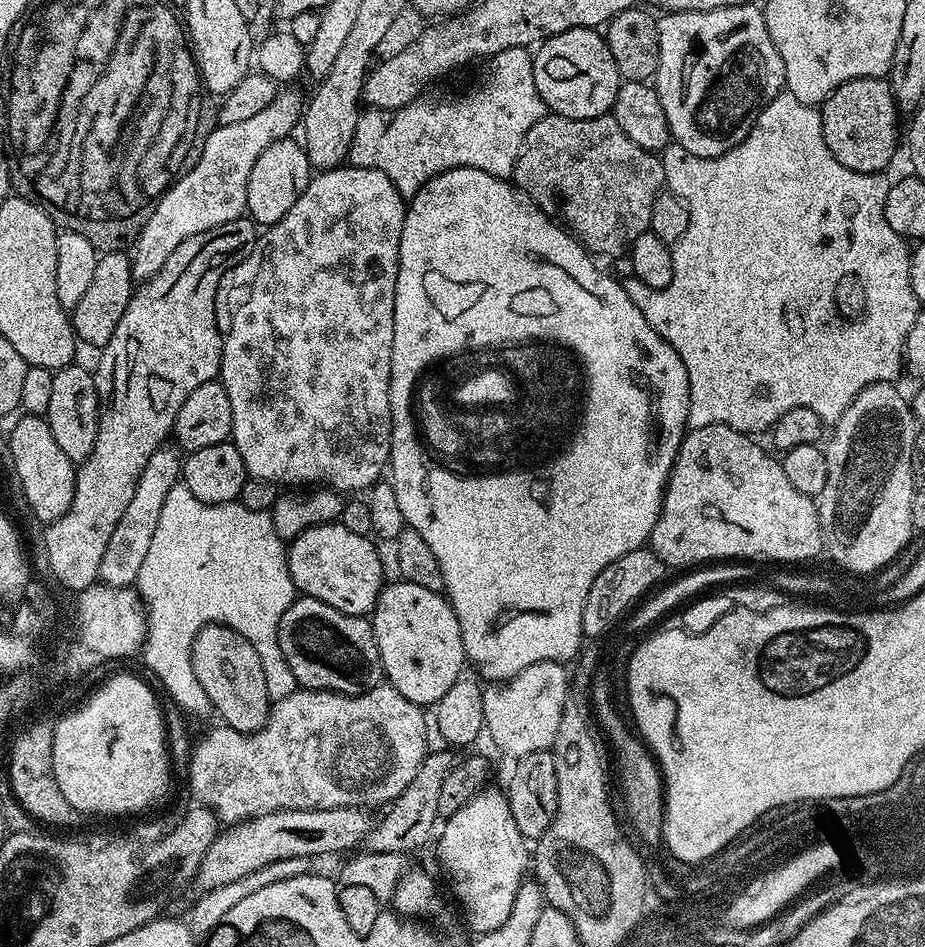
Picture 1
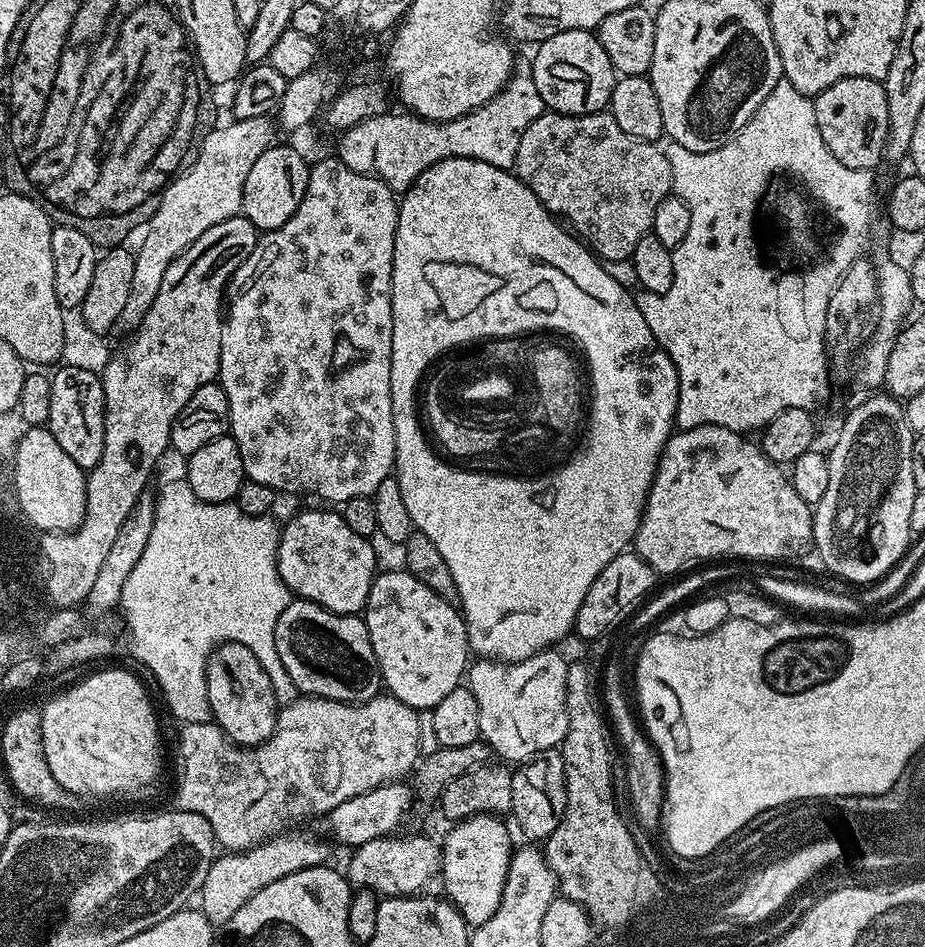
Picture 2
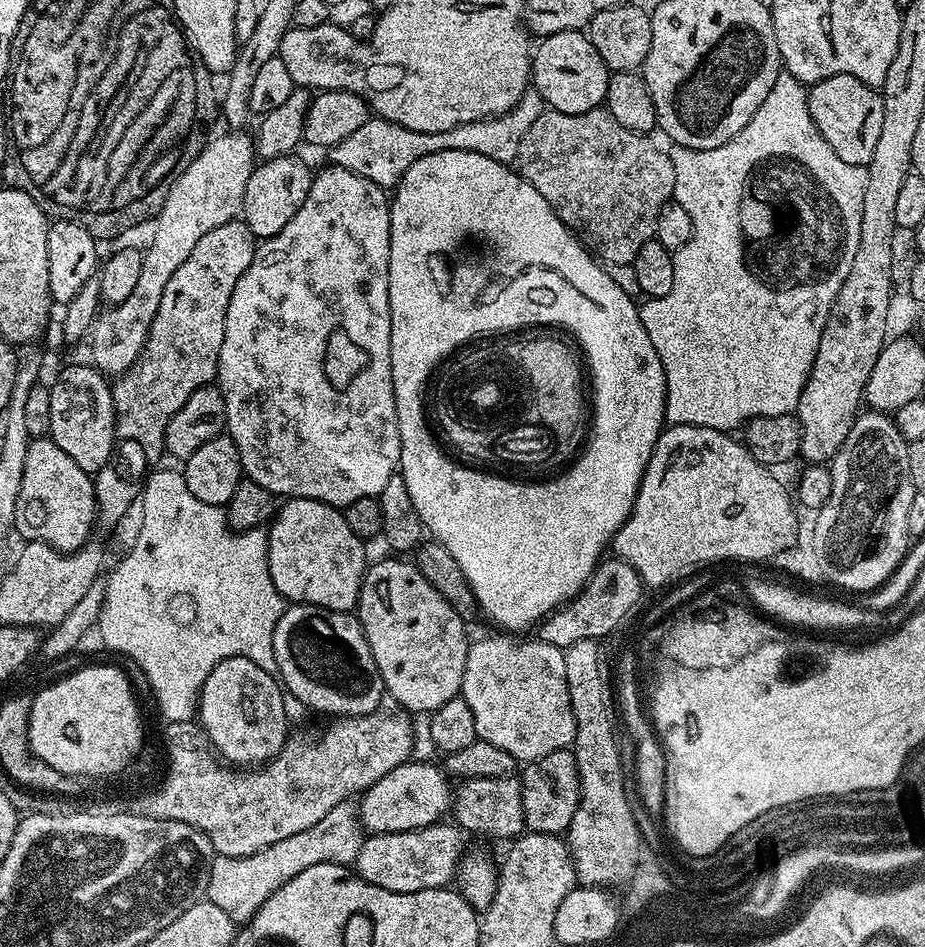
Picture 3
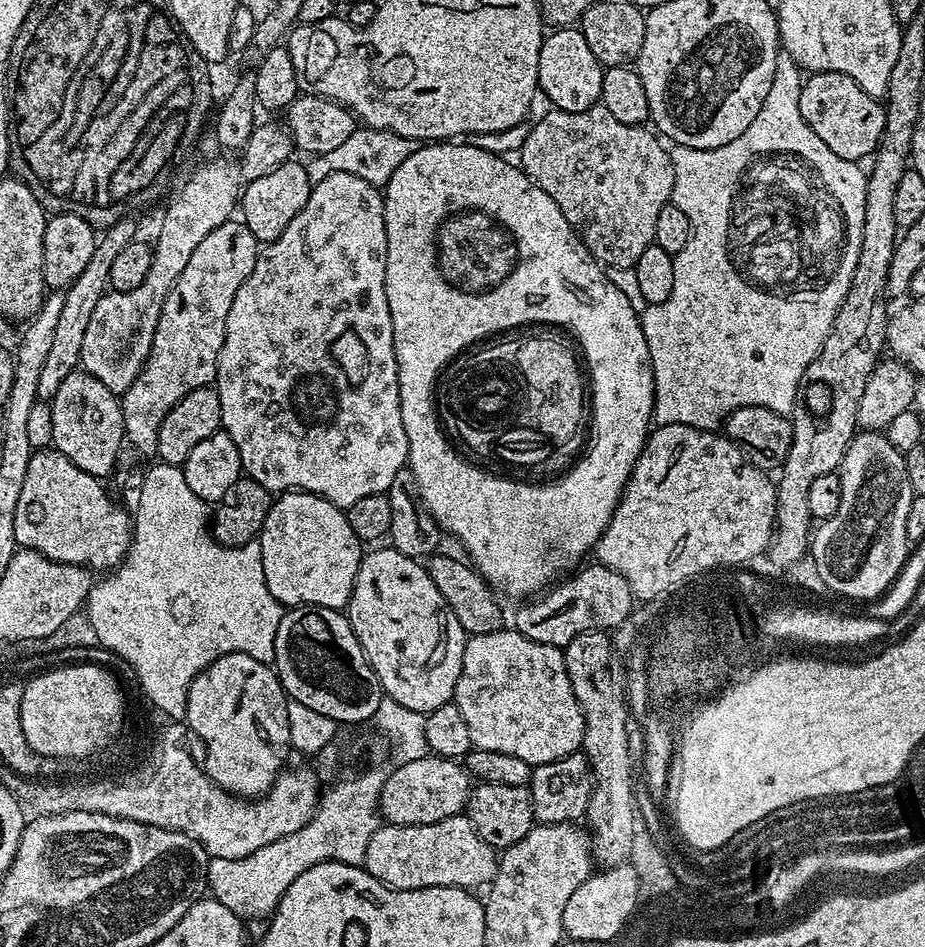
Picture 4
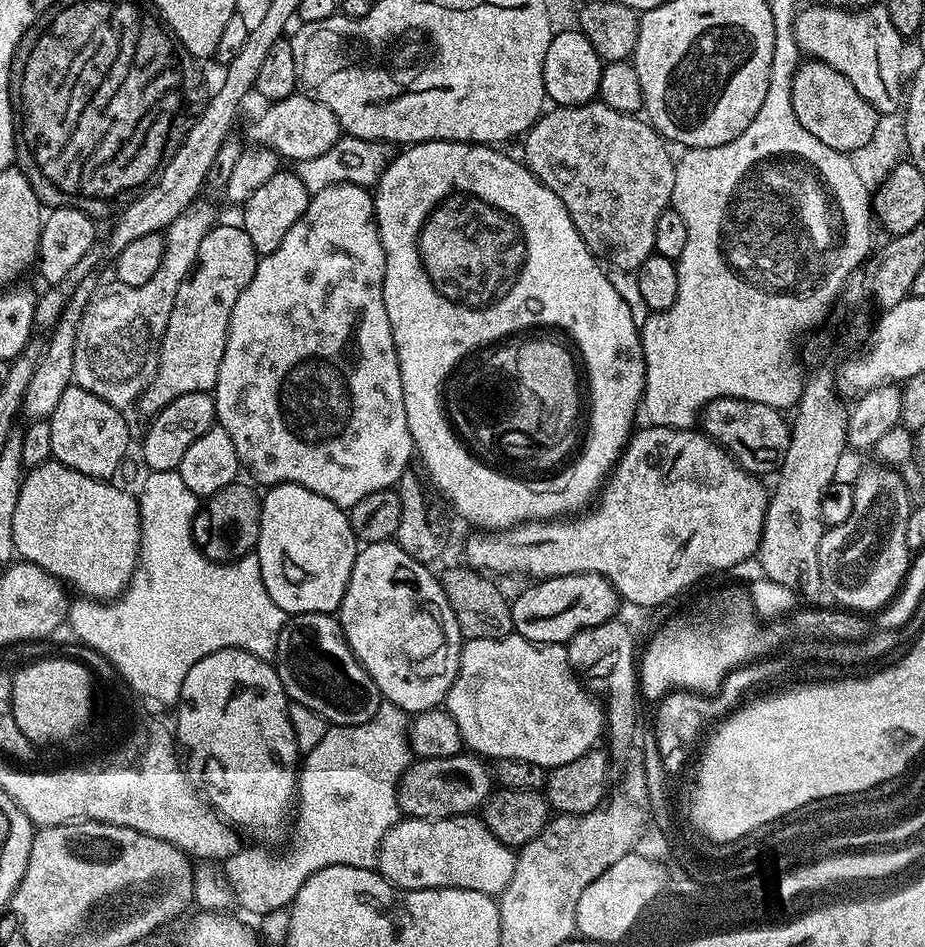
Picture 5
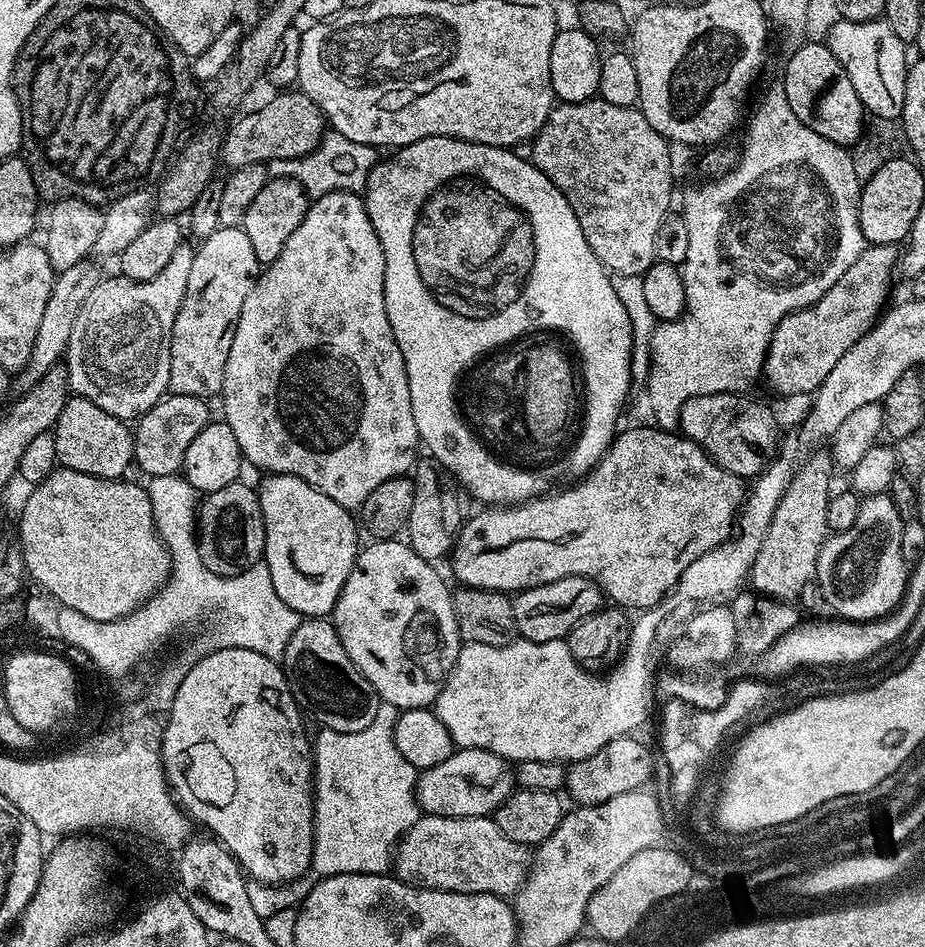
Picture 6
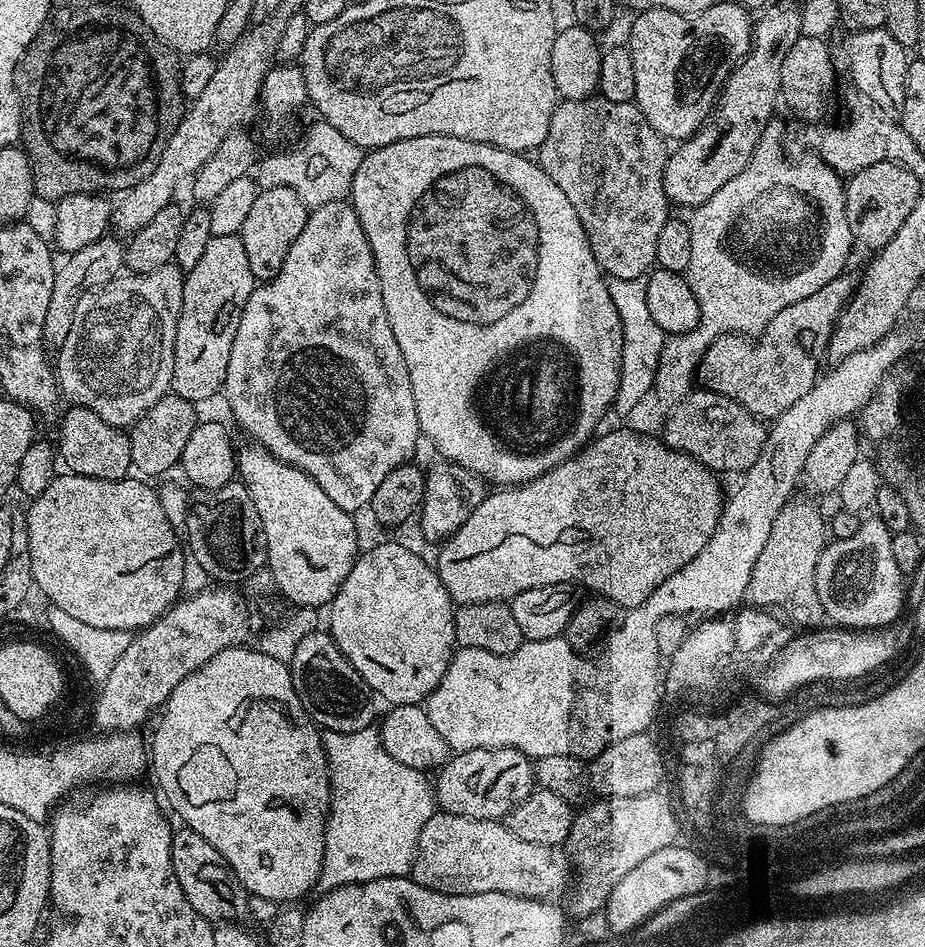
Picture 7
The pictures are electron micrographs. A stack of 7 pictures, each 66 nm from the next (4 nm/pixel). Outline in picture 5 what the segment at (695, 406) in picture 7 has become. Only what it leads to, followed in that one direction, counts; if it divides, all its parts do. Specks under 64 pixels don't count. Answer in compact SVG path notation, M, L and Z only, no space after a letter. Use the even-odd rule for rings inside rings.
M718 398L711 400L704 407L702 413L702 431L704 435L712 437L720 447L728 451L728 455L736 461L740 467L753 474L765 474L764 472L775 473L781 462L786 458L786 450L790 450L790 438L792 429L789 421L784 420L785 413L779 408L762 406L762 402L750 402L738 398Z

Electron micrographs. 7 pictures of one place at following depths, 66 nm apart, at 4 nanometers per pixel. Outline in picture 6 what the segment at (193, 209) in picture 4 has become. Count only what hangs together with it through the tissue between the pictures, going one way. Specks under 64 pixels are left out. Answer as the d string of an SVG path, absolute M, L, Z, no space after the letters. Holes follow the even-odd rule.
M181 246L174 250L174 258L162 271L149 280L125 280L119 274L101 279L90 290L78 310L74 326L70 331L70 342L66 353L68 386L75 395L94 402L106 414L125 422L135 422L145 416L169 391L170 382L170 338L174 330L174 318L178 318L178 306L186 294L186 281L190 278L193 249Z

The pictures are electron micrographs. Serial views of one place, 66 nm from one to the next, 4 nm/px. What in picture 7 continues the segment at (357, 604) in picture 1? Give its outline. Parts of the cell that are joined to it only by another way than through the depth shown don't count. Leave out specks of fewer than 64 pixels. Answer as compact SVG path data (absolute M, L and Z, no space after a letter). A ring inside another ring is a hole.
M248 442L245 448L241 447L237 451L236 466L239 479L248 487L248 493L254 502L254 506L258 506L258 518L262 518L262 526L266 534L266 546L268 547L268 562L266 568L267 571L272 571L272 580L276 583L277 590L292 603L292 606L316 610L319 609L319 604L324 604L323 606L331 605L332 599L334 599L337 590L340 589L342 582L346 578L346 574L350 574L352 563L356 561L358 555L358 547L356 548L356 524L352 521L355 519L338 506L334 506L334 502L330 502L330 498L326 498L322 486L318 486L318 482L314 482L314 478L310 478L302 470L298 470L278 458L274 458L266 449L257 446L255 443Z

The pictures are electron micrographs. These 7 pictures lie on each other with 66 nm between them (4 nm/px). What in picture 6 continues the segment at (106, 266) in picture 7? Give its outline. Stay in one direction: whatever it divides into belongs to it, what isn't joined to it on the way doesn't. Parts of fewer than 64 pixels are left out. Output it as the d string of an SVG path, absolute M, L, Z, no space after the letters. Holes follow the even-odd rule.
M87 260L70 266L69 270L60 272L53 279L50 298L47 299L45 313L42 314L41 325L38 326L38 334L34 338L34 350L30 350L30 362L26 362L23 370L14 376L14 388L17 393L29 392L41 376L45 376L61 363L62 357L67 353L70 331L73 329L78 310L90 290L94 290L94 286L102 279L102 273L92 263L94 262Z

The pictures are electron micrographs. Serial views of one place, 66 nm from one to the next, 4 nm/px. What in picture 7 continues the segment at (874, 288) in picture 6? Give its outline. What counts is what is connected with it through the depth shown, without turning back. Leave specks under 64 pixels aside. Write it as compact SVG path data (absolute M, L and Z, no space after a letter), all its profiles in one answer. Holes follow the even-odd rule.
M841 274L826 282L822 290L814 290L814 294L786 306L786 310L778 310L778 314L770 318L770 322L755 338L739 334L718 336L715 342L709 344L700 365L696 367L696 380L704 383L701 385L707 391L717 392L738 402L752 416L758 416L765 422L775 420L777 416L790 410L790 406L794 406L798 398L810 394L810 390L816 385L822 372L820 359L822 361L825 359L836 319L847 308L853 293L854 280L851 280L848 274Z

